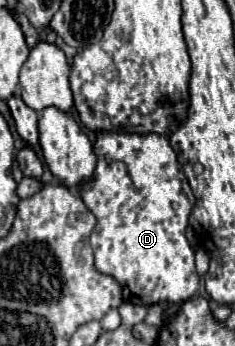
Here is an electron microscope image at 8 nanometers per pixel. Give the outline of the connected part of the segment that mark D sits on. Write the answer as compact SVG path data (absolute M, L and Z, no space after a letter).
M97 133L93 149L97 155L97 169L93 179L79 187L79 193L89 211L97 217L97 225L91 233L97 271L115 277L125 291L125 299L135 299L141 305L155 305L159 301L187 301L199 289L193 249L185 237L195 195L191 193L189 181L169 145L169 139L155 133L147 137L139 137L135 133Z

